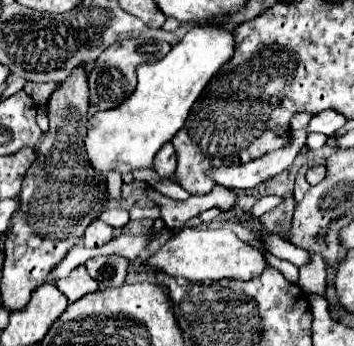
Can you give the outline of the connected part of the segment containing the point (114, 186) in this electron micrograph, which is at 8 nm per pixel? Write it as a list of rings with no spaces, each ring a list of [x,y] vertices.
[[[109,171],[107,175],[107,198],[108,200],[120,200],[122,199],[121,187],[123,180],[121,175],[115,173],[115,171]]]

